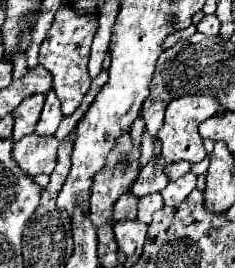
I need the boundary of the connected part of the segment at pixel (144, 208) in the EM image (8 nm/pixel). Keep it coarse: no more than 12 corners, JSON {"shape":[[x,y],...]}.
{"shape":[[161,193],[139,199],[139,221],[151,223],[151,215],[163,207]]}

